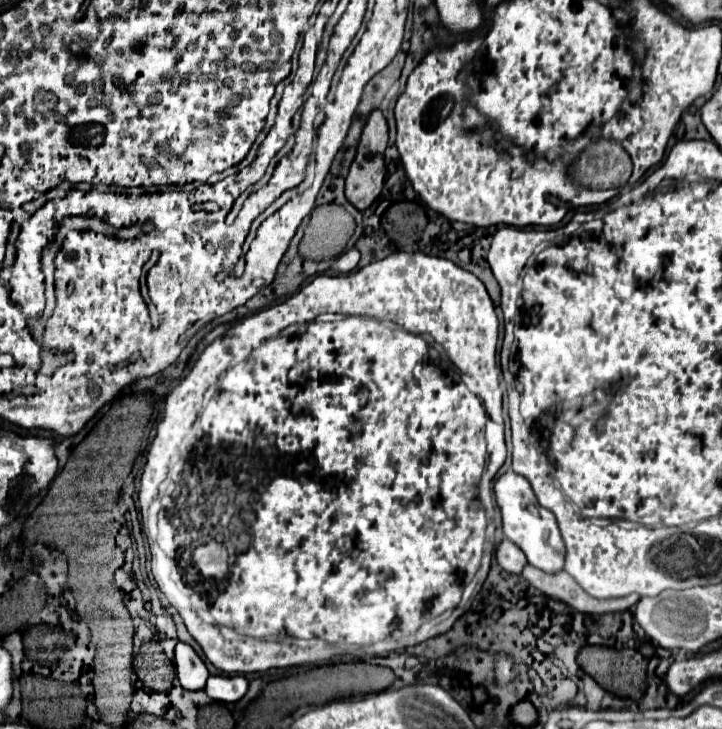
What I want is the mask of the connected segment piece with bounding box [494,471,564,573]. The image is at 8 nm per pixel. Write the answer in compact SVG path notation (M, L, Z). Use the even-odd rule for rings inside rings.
M508 471L500 475L494 483L494 493L496 493L496 503L502 511L502 523L504 523L504 535L508 541L518 545L524 555L528 557L528 563L534 565L536 569L542 569L544 573L556 573L564 569L564 541L558 531L556 519L550 511L544 509L544 513L528 513L528 503L538 503L534 497L534 491L522 475ZM544 531L550 531L550 539L544 541Z

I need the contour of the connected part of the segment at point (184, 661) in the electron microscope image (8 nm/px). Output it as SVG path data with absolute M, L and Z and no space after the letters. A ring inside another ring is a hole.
M178 643L176 645L176 673L178 673L178 681L186 691L200 691L206 687L206 679L208 679L208 669L204 665L204 661L196 655L196 651L186 645L186 643Z

